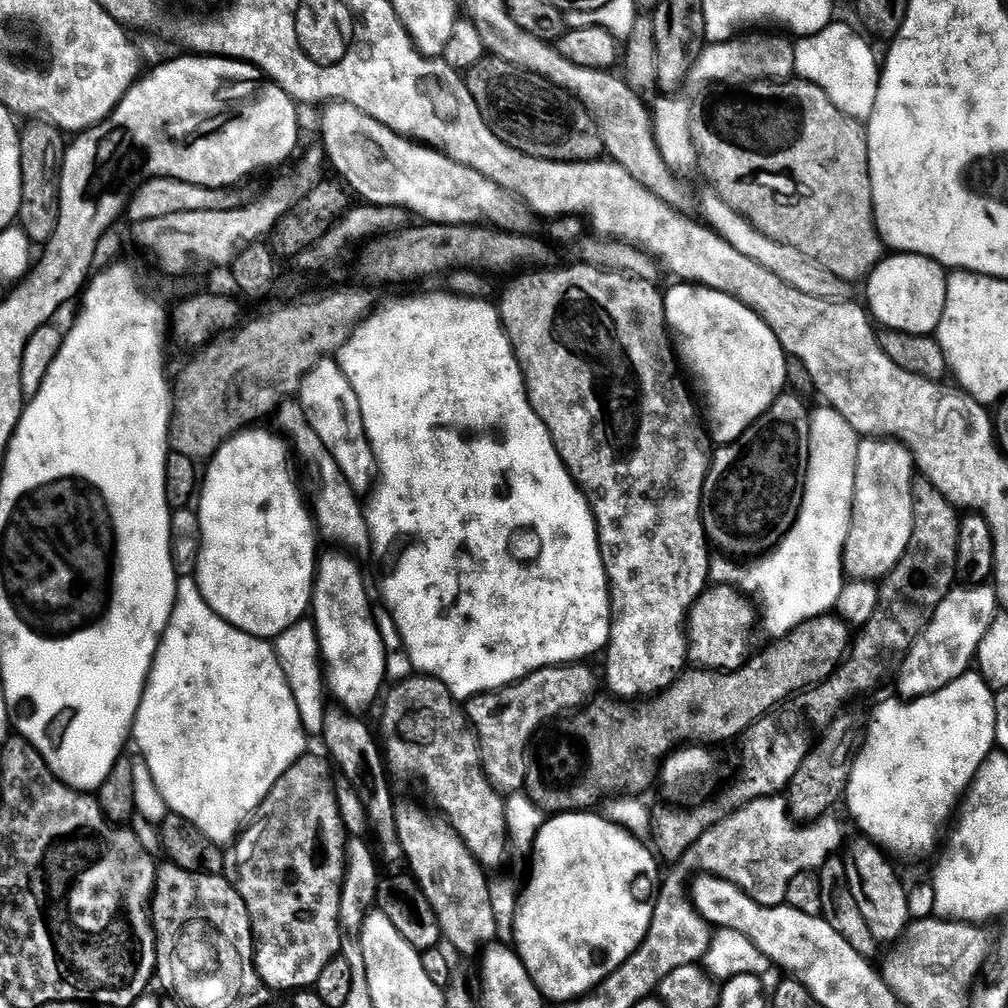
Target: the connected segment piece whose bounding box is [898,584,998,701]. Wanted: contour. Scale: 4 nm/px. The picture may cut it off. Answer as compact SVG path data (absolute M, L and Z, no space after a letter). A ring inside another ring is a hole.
M988 584L953 587L951 592L944 595L937 608L932 609L920 635L911 641L910 647L905 651L898 668L899 695L905 701L929 696L969 671L973 667L982 638L986 630L990 630L992 619L997 615L995 587Z

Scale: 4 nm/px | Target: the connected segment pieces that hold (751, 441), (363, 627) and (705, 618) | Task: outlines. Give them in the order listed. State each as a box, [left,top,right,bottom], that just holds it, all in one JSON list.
[[700,394,808,558],[310,551,388,714],[688,584,758,672]]

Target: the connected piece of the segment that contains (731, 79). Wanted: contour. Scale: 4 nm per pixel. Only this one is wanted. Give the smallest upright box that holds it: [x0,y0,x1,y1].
[691,34,796,86]

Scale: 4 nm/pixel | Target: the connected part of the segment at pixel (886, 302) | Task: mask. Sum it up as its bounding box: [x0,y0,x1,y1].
[864,252,949,336]

